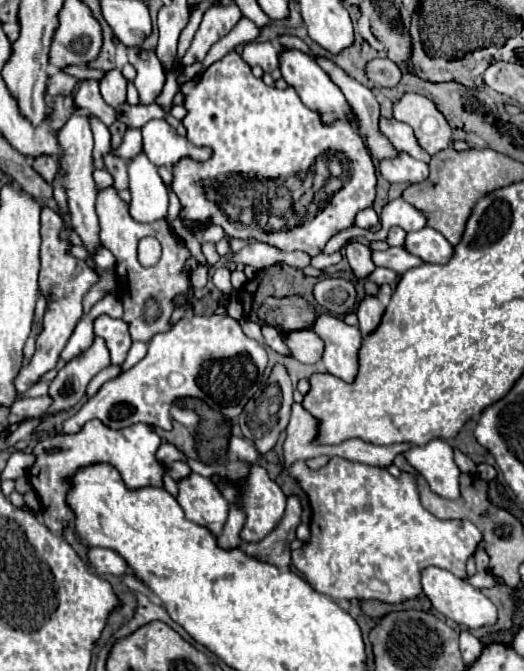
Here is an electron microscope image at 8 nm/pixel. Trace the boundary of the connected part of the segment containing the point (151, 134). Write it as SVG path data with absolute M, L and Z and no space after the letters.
M164 119L148 121L142 127L142 137L144 153L156 167L164 165L172 169L184 157L190 157L192 161L206 161L212 155L208 147L196 147L186 137L180 137Z

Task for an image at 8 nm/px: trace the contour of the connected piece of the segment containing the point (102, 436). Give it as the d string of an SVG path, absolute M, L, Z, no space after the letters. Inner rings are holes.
M96 419L86 423L78 435L54 435L54 439L42 439L34 447L36 463L32 465L28 479L36 489L44 523L52 533L62 533L66 527L74 523L74 511L66 503L66 495L70 491L70 477L78 473L78 469L94 463L108 463L112 465L126 483L128 489L142 489L142 487L162 487L162 477L166 473L164 465L156 461L156 451L160 447L160 437L144 423L136 423L134 427L126 427L122 431L114 431ZM60 447L58 453L46 455L46 449Z

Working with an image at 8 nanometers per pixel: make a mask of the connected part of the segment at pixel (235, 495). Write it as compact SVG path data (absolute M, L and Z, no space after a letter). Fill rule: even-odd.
M252 465L250 475L246 479L246 483L242 487L234 487L230 483L226 483L226 479L222 479L222 487L220 487L222 495L230 501L230 503L242 503L242 509L246 511L246 523L242 527L240 537L244 541L262 541L282 519L284 509L286 509L286 495L282 493L282 489L268 477L268 473L260 467L260 465Z

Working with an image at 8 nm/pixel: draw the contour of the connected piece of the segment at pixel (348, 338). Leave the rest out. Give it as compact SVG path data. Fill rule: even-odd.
M320 315L312 329L326 343L322 357L326 371L346 383L352 383L358 375L358 351L362 347L360 329L346 325L334 315Z

